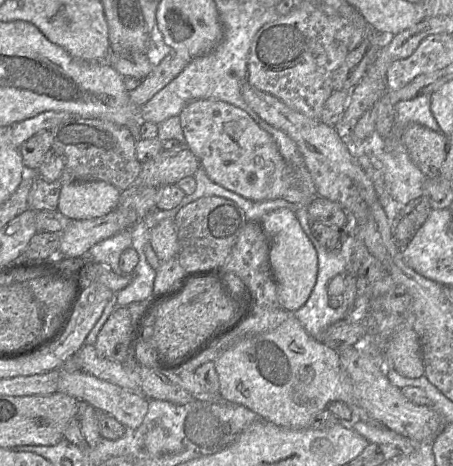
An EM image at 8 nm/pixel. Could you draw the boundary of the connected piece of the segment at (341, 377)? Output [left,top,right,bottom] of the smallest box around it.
[214,314,376,430]

